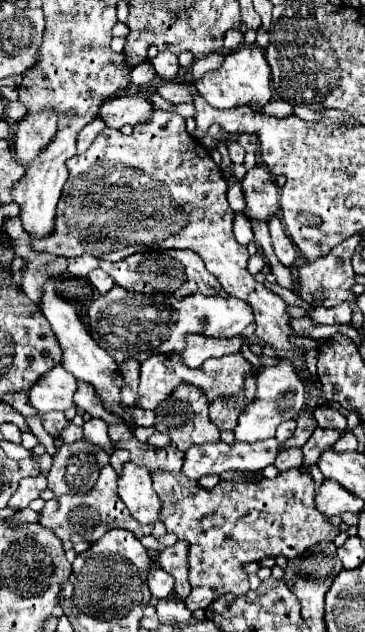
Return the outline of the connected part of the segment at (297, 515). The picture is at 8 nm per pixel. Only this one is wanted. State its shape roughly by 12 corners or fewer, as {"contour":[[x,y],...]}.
{"contour":[[110,424],[190,542],[186,606],[236,594],[236,562],[300,556],[340,528],[298,468],[184,478],[184,452]]}

